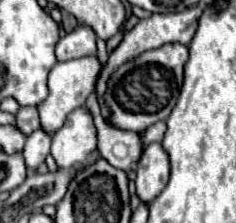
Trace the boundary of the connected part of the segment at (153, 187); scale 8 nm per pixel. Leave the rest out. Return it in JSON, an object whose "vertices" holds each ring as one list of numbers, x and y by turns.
{"vertices":[[151,143,145,147,137,165,137,197,141,203,151,203,167,185,167,153,163,153,161,143]]}

